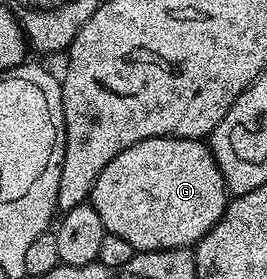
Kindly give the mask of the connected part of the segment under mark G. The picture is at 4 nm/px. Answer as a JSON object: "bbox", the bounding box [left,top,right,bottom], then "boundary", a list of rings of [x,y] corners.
{"bbox":[88,135,230,253],"boundary":[[[168,135],[167,137],[144,139],[127,149],[123,149],[123,153],[111,157],[111,161],[107,161],[103,173],[99,173],[95,185],[89,191],[88,202],[95,209],[95,213],[99,213],[99,221],[103,221],[108,234],[115,237],[123,237],[123,241],[128,241],[134,252],[140,253],[142,251],[170,251],[180,247],[192,248],[216,225],[219,217],[223,217],[225,207],[229,204],[230,198],[229,191],[225,188],[225,182],[223,181],[223,173],[215,161],[213,150],[210,149],[208,142],[199,139],[176,139],[174,135]]]}

